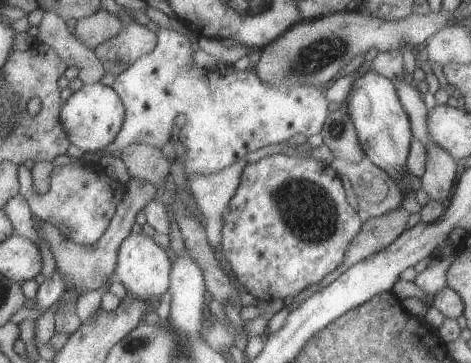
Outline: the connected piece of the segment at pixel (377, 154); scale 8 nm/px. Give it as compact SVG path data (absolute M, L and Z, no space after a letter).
M374 69L358 76L352 84L352 91L346 98L346 108L357 125L357 135L366 156L383 168L402 187L399 176L408 174L405 170L407 156L414 138L411 122L404 105L397 95L395 84L386 76L379 75Z

